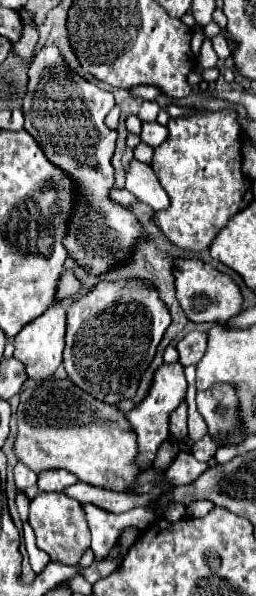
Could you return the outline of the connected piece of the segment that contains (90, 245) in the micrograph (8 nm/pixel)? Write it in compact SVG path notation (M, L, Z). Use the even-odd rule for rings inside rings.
M48 44L34 54L22 102L24 130L42 146L46 158L60 170L66 170L66 174L78 182L78 190L82 190L82 194L74 198L74 214L70 216L70 230L66 230L66 252L78 266L88 268L94 276L126 264L134 242L142 238L138 218L110 198L110 190L114 188L114 168L110 160L118 134L104 124L104 118L112 106L114 96L70 70L58 46Z

